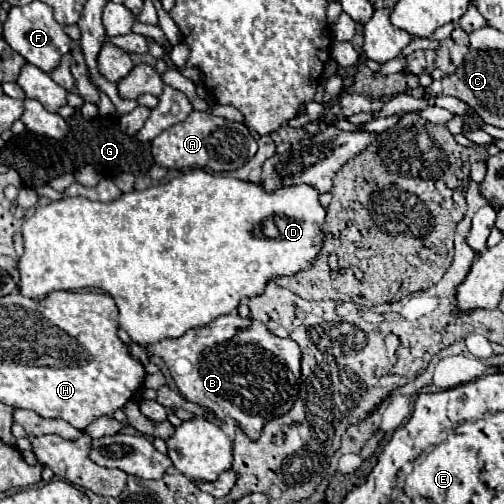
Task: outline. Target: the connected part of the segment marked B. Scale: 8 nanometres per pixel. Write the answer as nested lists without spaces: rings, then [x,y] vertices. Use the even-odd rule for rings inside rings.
[[[237,313],[223,315],[223,317],[215,319],[213,323],[205,325],[205,327],[189,329],[185,335],[181,335],[181,337],[177,337],[177,339],[163,339],[163,341],[159,341],[159,343],[155,343],[155,345],[149,345],[149,353],[159,355],[159,357],[165,361],[165,365],[169,367],[171,377],[173,377],[173,381],[175,381],[175,385],[177,385],[177,389],[179,389],[179,393],[183,395],[185,401],[191,401],[191,403],[199,403],[199,405],[203,405],[203,407],[209,407],[209,409],[211,409],[213,413],[217,413],[217,417],[219,417],[221,421],[225,421],[227,425],[237,425],[237,427],[241,427],[251,441],[257,441],[257,439],[259,439],[265,423],[269,423],[271,419],[277,419],[277,417],[289,413],[291,407],[293,407],[293,403],[295,403],[295,399],[297,399],[297,395],[299,395],[299,385],[301,385],[301,349],[299,349],[299,345],[297,345],[295,341],[291,341],[291,339],[281,339],[281,337],[273,335],[263,323],[259,323],[259,321],[251,319],[251,317],[243,319],[243,317],[239,317]]]

